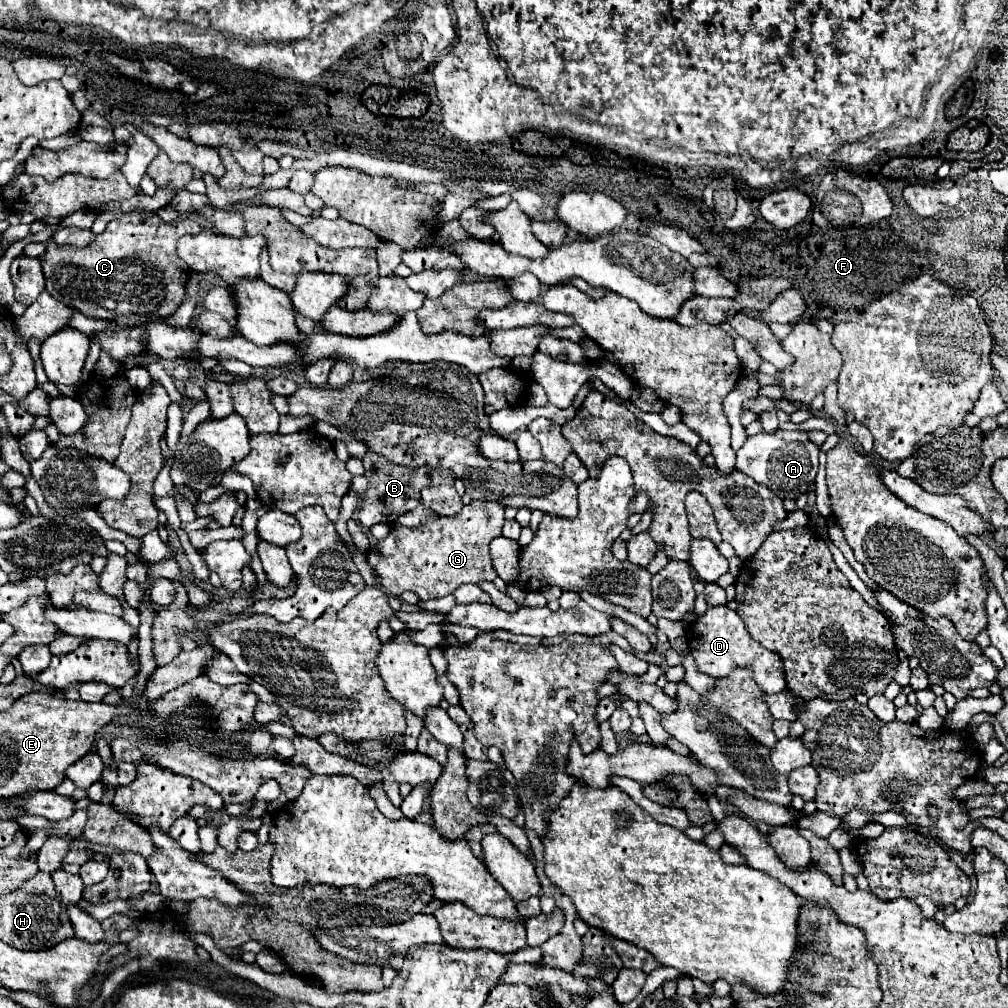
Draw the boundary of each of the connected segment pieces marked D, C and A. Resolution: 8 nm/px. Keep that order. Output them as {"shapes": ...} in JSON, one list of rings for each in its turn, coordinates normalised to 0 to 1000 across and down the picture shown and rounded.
{"shapes":[[[[722,601],[702,603],[700,609],[685,621],[683,639],[685,639],[685,649],[690,657],[690,663],[700,671],[714,673],[714,671],[722,669],[722,665],[728,665],[730,661],[746,661],[748,673],[750,673],[752,681],[758,681],[760,688],[772,688],[780,683],[776,653],[770,647],[758,645],[758,641],[754,641],[750,635],[746,635],[738,617]]],[[[129,208],[127,214],[111,218],[101,232],[97,232],[87,244],[56,244],[52,236],[46,240],[48,248],[40,256],[44,274],[46,274],[46,288],[56,298],[67,300],[75,308],[79,308],[87,315],[101,315],[109,319],[117,319],[119,323],[143,323],[147,319],[157,319],[167,315],[183,298],[183,284],[187,280],[187,264],[175,252],[177,236],[185,232],[196,232],[200,226],[190,216],[179,216],[175,220],[163,220],[153,210],[143,208]]],[[[778,429],[748,431],[742,433],[738,442],[730,448],[730,466],[742,470],[750,478],[762,482],[774,494],[790,496],[802,486],[812,468],[812,442],[802,437],[800,429]]]]}

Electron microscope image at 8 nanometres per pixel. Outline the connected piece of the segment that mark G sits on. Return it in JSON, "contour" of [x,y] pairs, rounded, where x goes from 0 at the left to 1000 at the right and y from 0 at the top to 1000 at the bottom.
{"contour":[[[468,496],[464,502],[460,502],[452,512],[435,512],[431,516],[425,516],[417,524],[389,524],[387,530],[381,536],[375,536],[373,542],[365,548],[365,560],[371,563],[371,569],[375,573],[375,579],[381,581],[381,585],[387,591],[397,591],[403,585],[409,585],[415,589],[417,595],[429,595],[438,593],[442,589],[448,589],[456,579],[462,577],[476,577],[476,575],[490,575],[494,569],[488,562],[486,554],[486,538],[498,530],[500,520],[500,502],[494,496],[478,498]]]}

